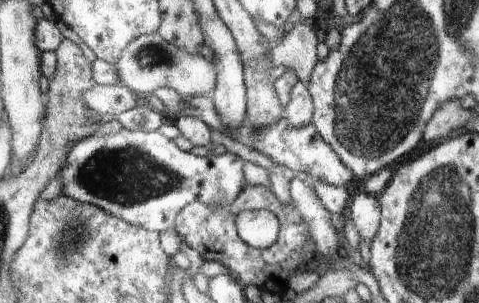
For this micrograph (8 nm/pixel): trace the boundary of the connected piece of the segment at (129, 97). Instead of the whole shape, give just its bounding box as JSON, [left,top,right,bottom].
[82,84,141,115]

